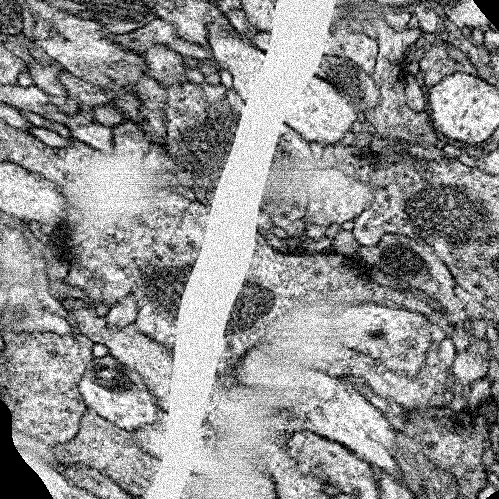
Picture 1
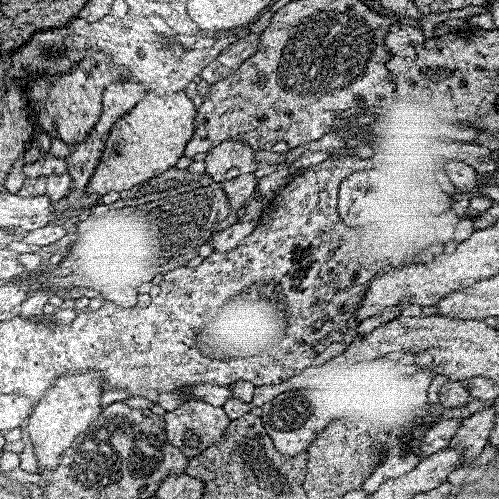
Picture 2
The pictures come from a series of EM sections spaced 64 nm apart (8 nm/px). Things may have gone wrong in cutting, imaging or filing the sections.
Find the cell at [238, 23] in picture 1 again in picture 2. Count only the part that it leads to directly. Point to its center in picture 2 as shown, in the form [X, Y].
[58, 167]

